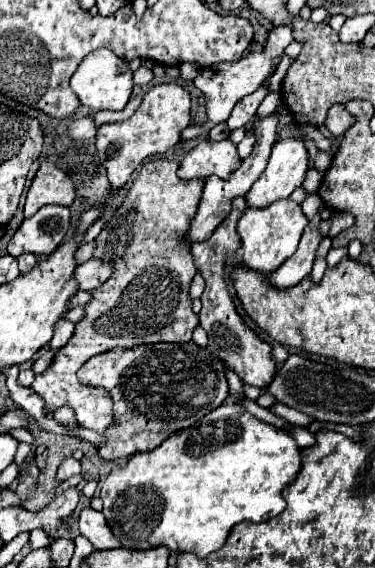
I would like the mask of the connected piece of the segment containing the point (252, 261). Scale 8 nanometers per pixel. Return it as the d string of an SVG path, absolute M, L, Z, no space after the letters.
M280 199L264 209L248 207L238 221L238 233L242 237L242 263L260 273L276 271L288 257L294 255L302 231L306 227L306 215L302 207L292 199Z

